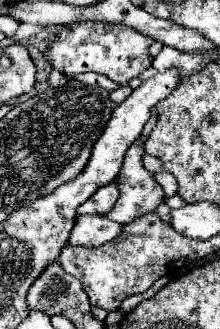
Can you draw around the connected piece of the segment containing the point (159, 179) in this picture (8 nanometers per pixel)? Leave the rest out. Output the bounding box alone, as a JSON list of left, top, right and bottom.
[152,171,176,197]

